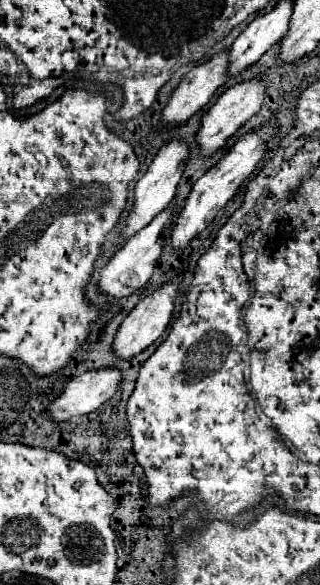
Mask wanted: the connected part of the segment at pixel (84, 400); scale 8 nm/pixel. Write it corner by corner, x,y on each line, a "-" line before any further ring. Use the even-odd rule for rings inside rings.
102,367
86,371
64,387
58,401
48,409
50,417
56,421
66,421
76,415
92,413
102,403
110,401
122,383
122,371
118,367

